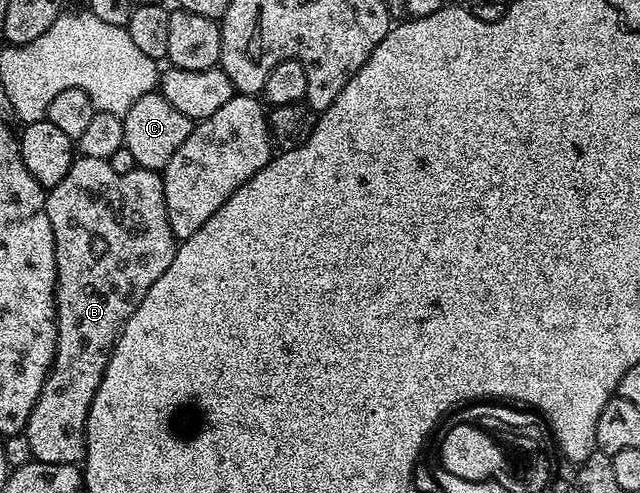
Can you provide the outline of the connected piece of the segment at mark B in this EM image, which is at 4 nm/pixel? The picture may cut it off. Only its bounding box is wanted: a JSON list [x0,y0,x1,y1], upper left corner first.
[24,156,178,465]

